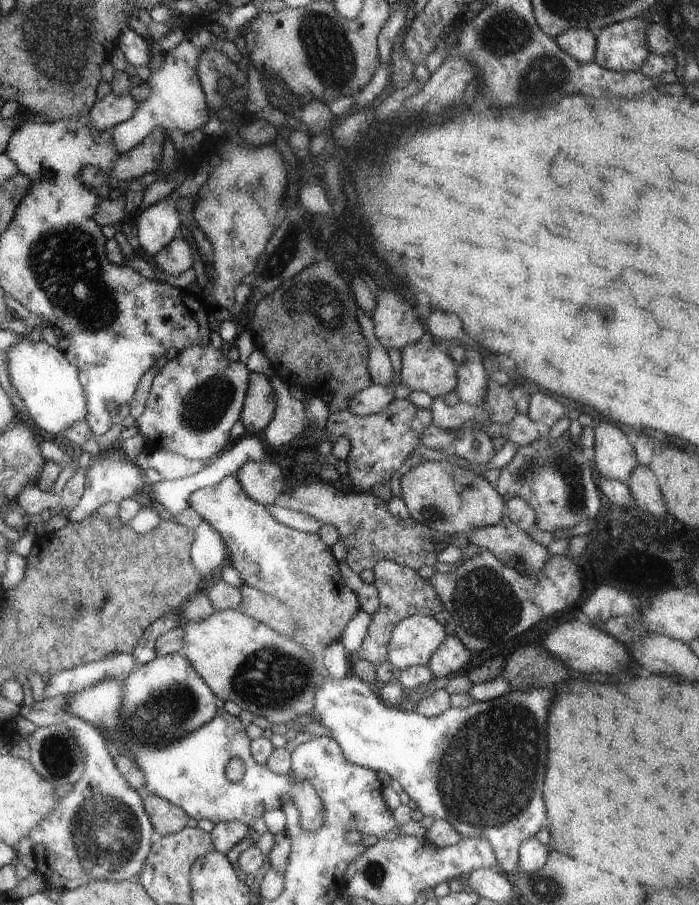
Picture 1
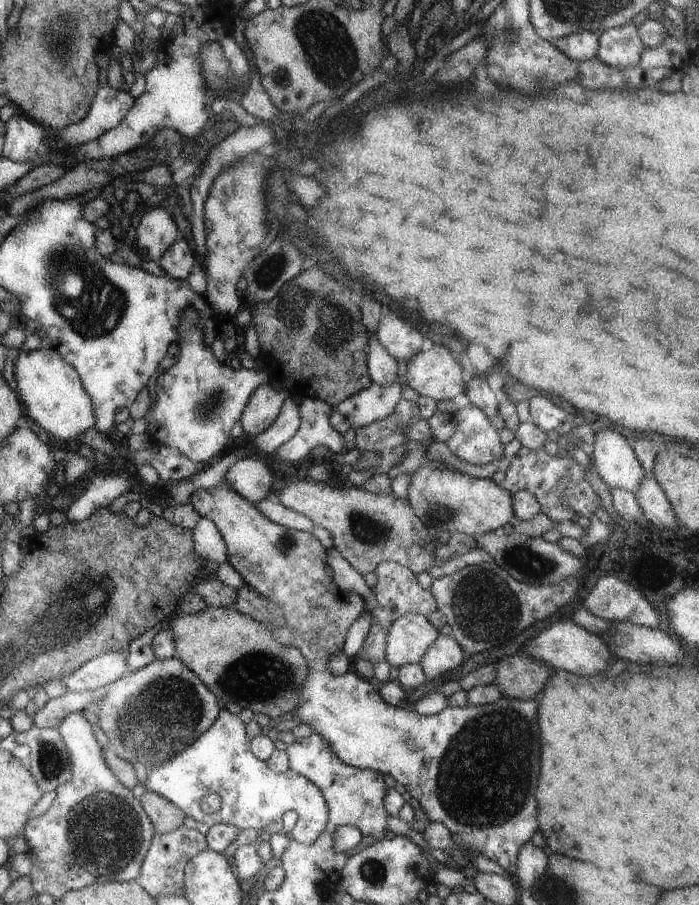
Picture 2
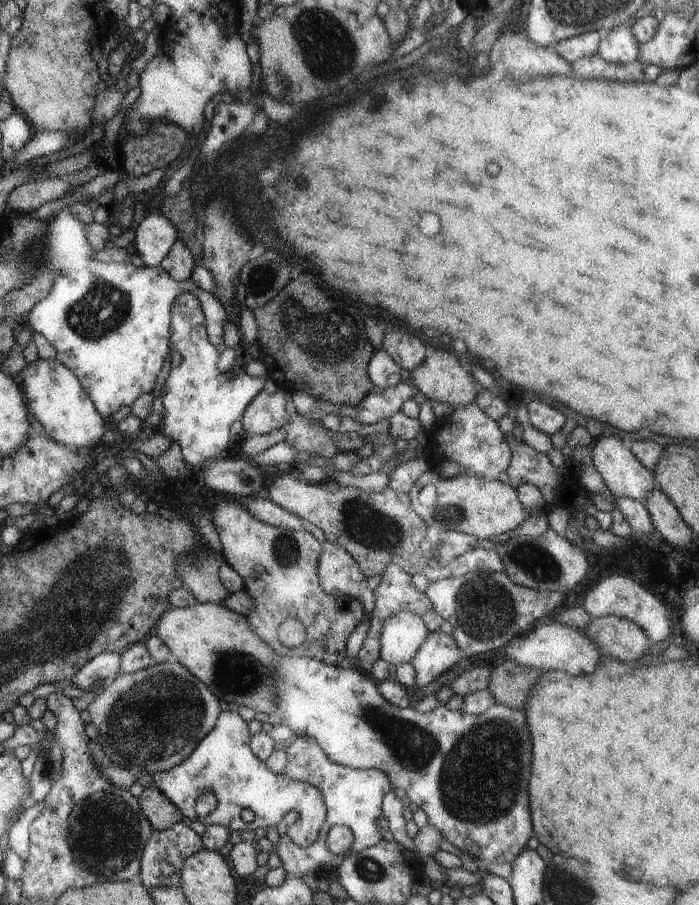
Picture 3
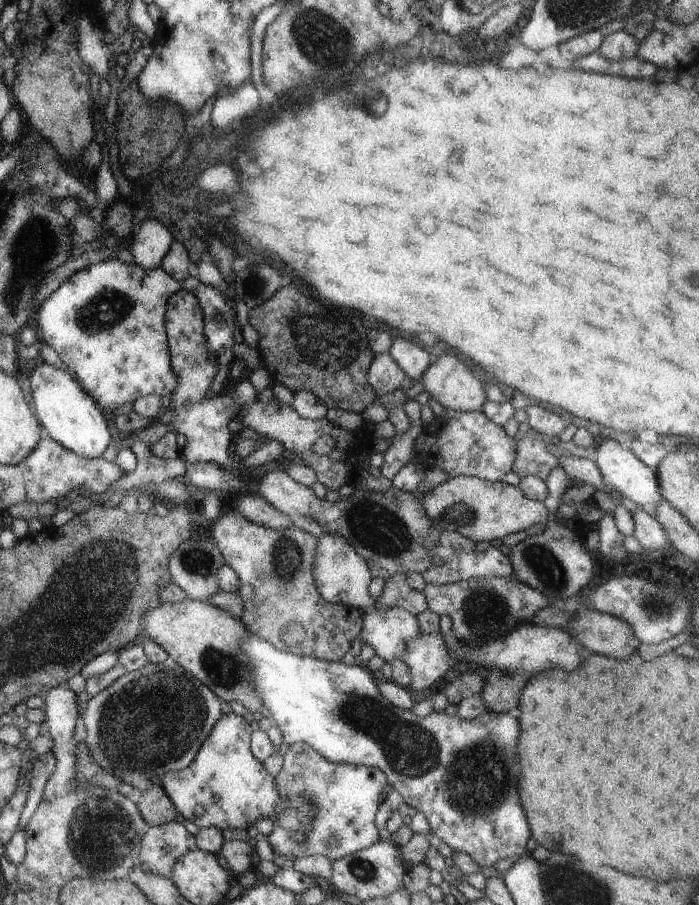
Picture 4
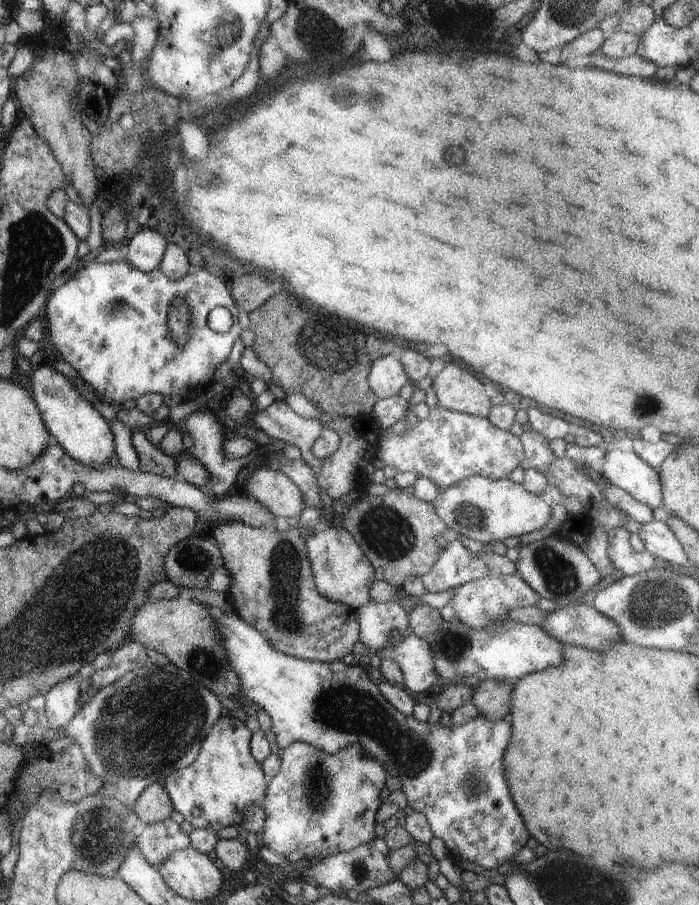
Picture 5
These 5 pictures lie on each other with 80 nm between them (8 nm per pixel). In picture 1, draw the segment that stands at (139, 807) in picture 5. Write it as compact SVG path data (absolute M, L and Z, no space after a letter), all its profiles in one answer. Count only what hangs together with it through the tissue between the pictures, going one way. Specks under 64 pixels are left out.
M147 795L143 798L142 805L153 830L159 836L176 833L187 824L188 816L185 812L161 797Z

